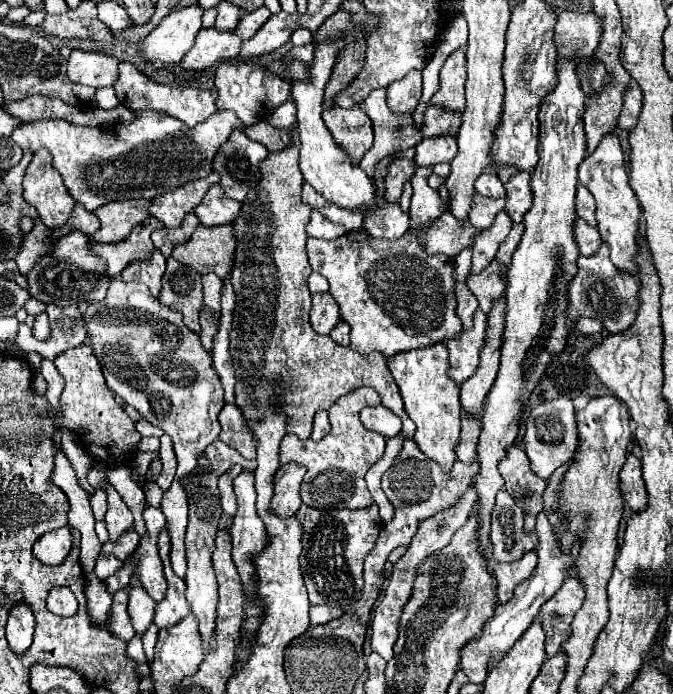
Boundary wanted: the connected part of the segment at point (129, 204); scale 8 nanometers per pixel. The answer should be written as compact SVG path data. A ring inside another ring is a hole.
M149 199L113 201L95 211L101 221L101 229L93 235L99 243L117 243L129 237L131 229L141 225L149 217Z

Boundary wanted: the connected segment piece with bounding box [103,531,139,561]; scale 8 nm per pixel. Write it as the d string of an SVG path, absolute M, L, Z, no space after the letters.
M129 531L129 535L121 535L121 543L105 543L103 551L113 553L121 561L127 561L137 547L139 547L139 535L135 531Z

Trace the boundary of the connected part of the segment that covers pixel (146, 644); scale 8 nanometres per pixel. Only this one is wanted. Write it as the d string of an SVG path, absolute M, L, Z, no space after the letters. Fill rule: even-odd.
M151 625L149 633L143 635L143 649L145 649L145 655L147 655L147 663L149 665L153 661L153 649L155 649L155 643L157 643L157 633L159 633L159 629L155 625Z

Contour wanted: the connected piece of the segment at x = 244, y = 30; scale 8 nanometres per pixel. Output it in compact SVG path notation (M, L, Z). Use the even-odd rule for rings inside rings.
M261 7L261 9L257 9L257 11L253 11L253 13L247 13L247 15L243 15L243 19L239 21L239 25L235 27L235 35L239 37L239 39L251 39L257 31L259 31L259 27L269 19L269 9L267 7Z

